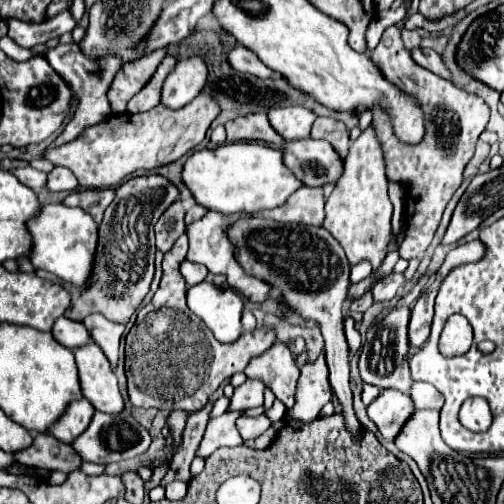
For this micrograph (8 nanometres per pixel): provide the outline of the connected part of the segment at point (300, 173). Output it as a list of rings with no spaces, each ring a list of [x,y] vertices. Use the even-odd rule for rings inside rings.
[[[292,140],[284,148],[284,164],[306,186],[336,184],[344,174],[344,158],[326,140]]]

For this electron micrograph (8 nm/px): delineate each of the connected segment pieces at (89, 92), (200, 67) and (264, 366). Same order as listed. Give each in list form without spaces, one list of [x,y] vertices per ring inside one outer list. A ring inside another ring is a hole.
[[[76,42],[58,44],[56,48],[48,48],[46,58],[48,58],[50,66],[68,82],[68,86],[72,86],[74,94],[80,98],[80,104],[78,104],[78,110],[76,110],[74,118],[66,124],[66,130],[50,144],[50,146],[56,146],[56,144],[70,142],[70,138],[76,138],[80,134],[80,130],[84,130],[90,124],[102,122],[104,118],[108,118],[112,114],[108,98],[106,98],[106,90],[108,90],[114,74],[120,70],[122,58],[116,56],[116,54],[108,54],[108,58],[102,58],[102,56],[100,58],[88,58],[88,54],[84,54],[80,44],[76,44]]]
[[[202,58],[180,60],[164,80],[160,104],[170,110],[180,110],[200,94],[204,82],[206,82],[206,64],[202,62]]]
[[[276,342],[260,358],[254,358],[244,372],[248,378],[262,380],[274,392],[274,396],[286,404],[286,408],[292,408],[300,370],[292,350],[284,342]]]

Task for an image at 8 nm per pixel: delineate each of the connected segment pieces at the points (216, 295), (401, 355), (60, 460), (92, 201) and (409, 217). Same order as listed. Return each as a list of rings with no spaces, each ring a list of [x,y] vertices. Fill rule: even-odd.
[[[200,282],[188,290],[186,300],[188,308],[212,330],[220,342],[232,344],[242,336],[240,316],[244,300],[232,288]]]
[[[394,308],[390,310],[382,322],[374,324],[368,334],[366,334],[366,342],[360,350],[360,358],[358,358],[358,370],[360,370],[360,378],[366,384],[378,386],[378,388],[396,388],[400,392],[408,392],[408,386],[412,382],[410,378],[410,370],[408,370],[408,360],[406,360],[406,352],[408,352],[408,320],[410,320],[410,310],[404,308]]]
[[[38,434],[28,450],[24,454],[14,454],[14,460],[28,466],[28,468],[40,468],[50,472],[76,472],[82,466],[80,454],[74,452],[70,444],[64,444],[56,440],[50,434]]]
[[[92,188],[92,190],[74,190],[64,198],[66,206],[80,206],[82,210],[86,210],[88,214],[92,214],[94,222],[100,224],[104,210],[110,206],[110,202],[114,200],[116,190],[114,188]]]
[[[390,26],[384,30],[380,44],[370,54],[372,62],[380,66],[382,74],[396,84],[406,94],[412,94],[420,100],[424,110],[426,122],[426,140],[420,146],[404,146],[394,134],[388,122],[388,114],[384,110],[372,112],[372,126],[376,130],[380,148],[384,152],[386,176],[394,182],[408,184],[406,186],[406,240],[400,246],[402,258],[412,260],[420,258],[432,242],[432,236],[440,224],[442,212],[450,202],[452,194],[462,184],[462,172],[470,158],[474,156],[474,144],[484,130],[490,108],[486,102],[462,88],[456,88],[452,82],[428,72],[426,68],[418,66],[410,52],[404,48],[400,38],[400,28]]]

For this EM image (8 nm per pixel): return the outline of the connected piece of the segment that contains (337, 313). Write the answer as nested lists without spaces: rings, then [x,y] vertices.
[[[262,216],[240,218],[229,227],[228,236],[236,248],[236,260],[246,270],[246,274],[260,278],[266,284],[270,284],[272,290],[278,290],[282,302],[288,304],[288,308],[292,312],[296,312],[300,318],[314,320],[320,324],[324,344],[326,344],[326,364],[328,364],[328,372],[330,372],[330,376],[328,376],[330,386],[332,386],[338,402],[342,404],[342,416],[344,416],[346,430],[356,440],[360,440],[362,428],[360,428],[360,422],[358,422],[358,418],[354,414],[354,406],[352,406],[352,390],[350,390],[350,382],[348,382],[348,356],[350,356],[350,352],[348,352],[348,344],[346,344],[346,336],[344,336],[344,316],[342,316],[342,304],[348,296],[348,286],[350,286],[350,280],[348,280],[350,264],[344,256],[344,250],[338,246],[336,238],[332,238],[332,234],[328,234],[324,228],[306,226],[306,224],[282,224],[276,220],[262,218]]]

